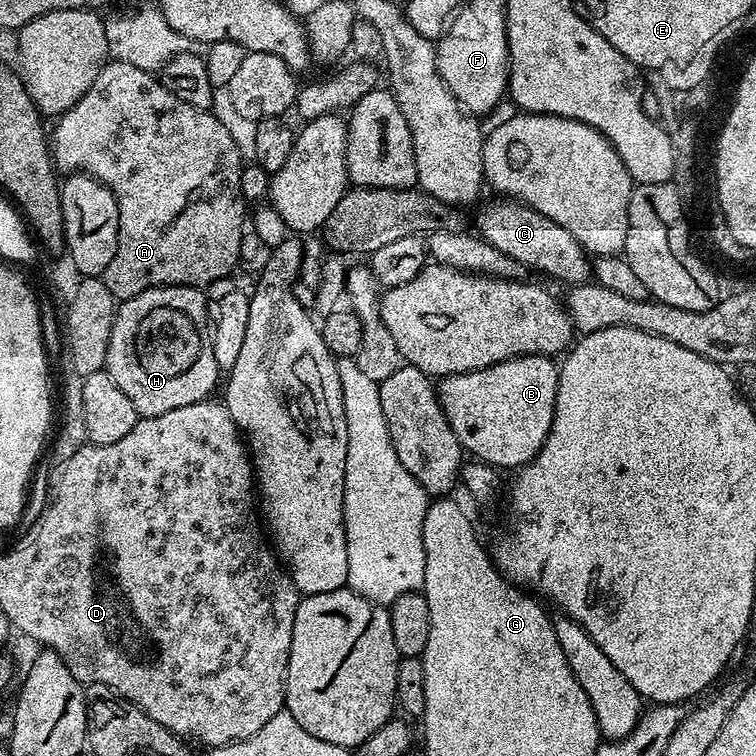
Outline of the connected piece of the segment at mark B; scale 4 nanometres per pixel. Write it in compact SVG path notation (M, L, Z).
M512 356L473 372L453 372L439 381L440 405L469 457L497 470L519 470L538 454L550 434L560 369L551 356Z

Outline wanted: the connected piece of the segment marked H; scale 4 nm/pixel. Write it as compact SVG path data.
M165 284L158 288L147 288L142 294L131 296L116 309L116 320L112 323L110 342L106 350L104 368L118 382L118 390L134 402L141 417L161 416L178 406L190 406L199 400L207 400L216 388L216 379L222 370L214 362L212 333L208 319L208 301L199 287L186 284Z

